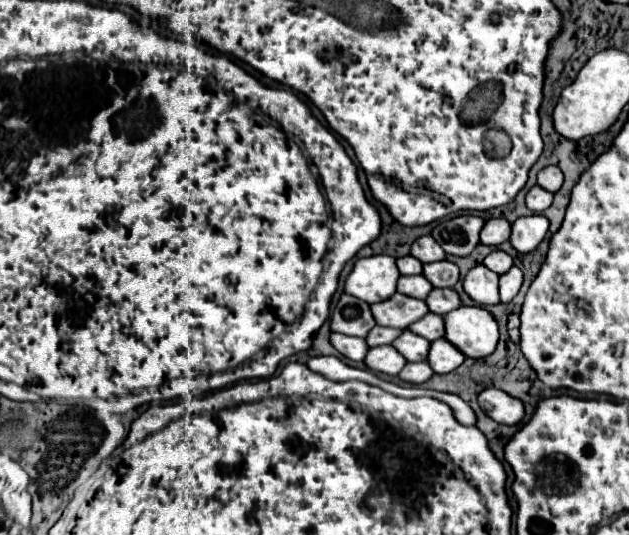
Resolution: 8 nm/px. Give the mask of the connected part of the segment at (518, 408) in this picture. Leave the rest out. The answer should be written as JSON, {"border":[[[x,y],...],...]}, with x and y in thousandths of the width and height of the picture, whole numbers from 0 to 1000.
{"border":[[[771,727],[762,738],[762,757],[784,787],[800,794],[822,794],[835,779],[831,750],[793,727]]]}

